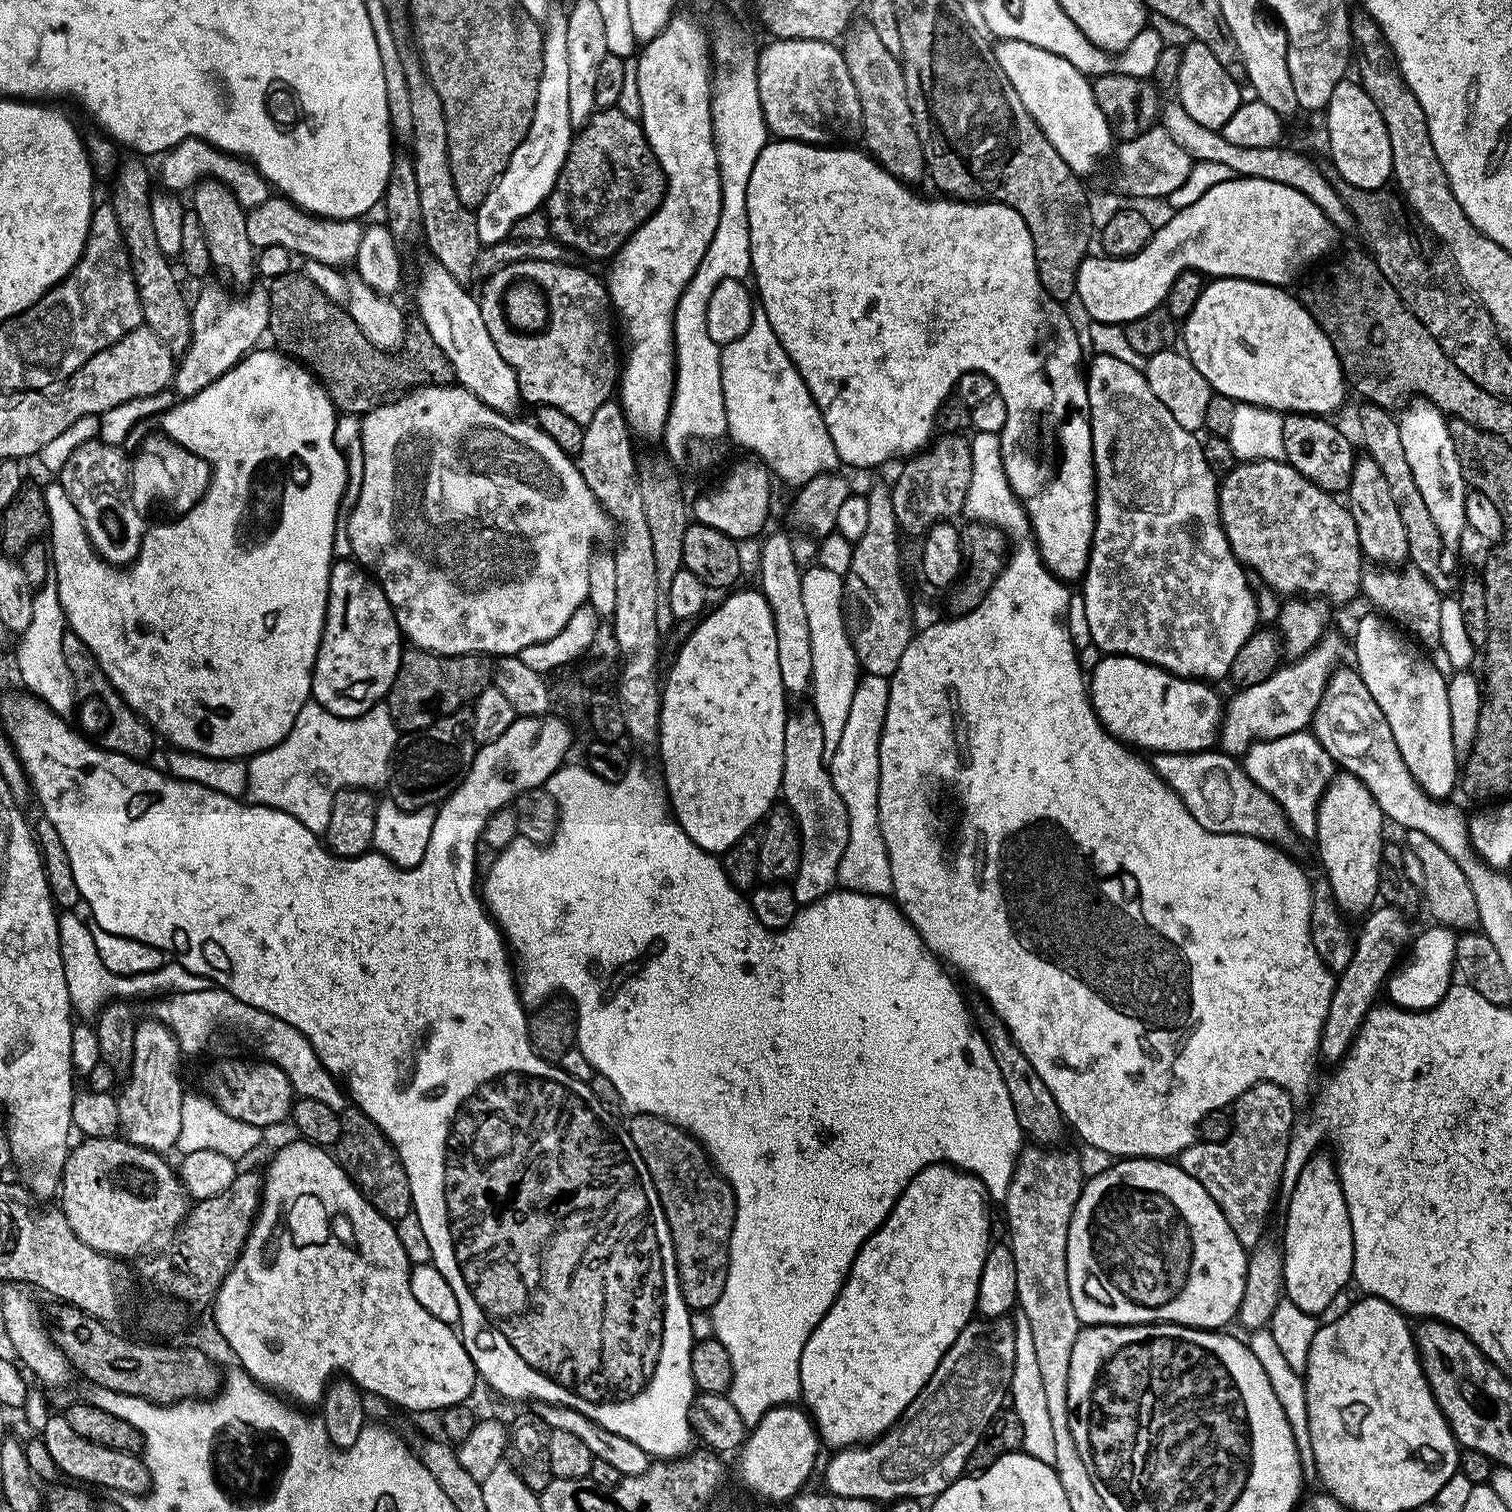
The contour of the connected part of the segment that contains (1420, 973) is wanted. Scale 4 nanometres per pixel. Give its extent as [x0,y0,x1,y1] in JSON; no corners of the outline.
[1386,928,1458,1012]

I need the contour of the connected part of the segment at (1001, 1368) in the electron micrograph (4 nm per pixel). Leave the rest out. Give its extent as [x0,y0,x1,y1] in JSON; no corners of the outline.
[824,1318,1016,1502]

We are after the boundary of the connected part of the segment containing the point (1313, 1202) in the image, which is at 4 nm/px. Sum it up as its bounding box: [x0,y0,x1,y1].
[1284,1177,1354,1318]

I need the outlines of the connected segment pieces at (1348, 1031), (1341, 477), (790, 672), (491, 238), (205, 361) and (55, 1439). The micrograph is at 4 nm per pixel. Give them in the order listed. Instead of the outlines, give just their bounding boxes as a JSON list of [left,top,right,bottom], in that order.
[[1319,906,1414,1063],[1284,415,1358,494],[759,537,815,697],[476,8,576,247],[174,291,270,401],[42,1414,152,1497]]

